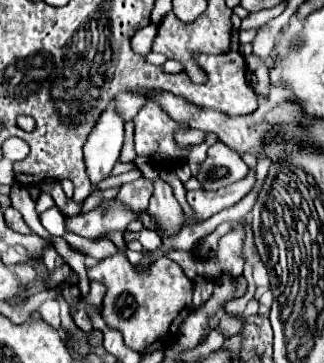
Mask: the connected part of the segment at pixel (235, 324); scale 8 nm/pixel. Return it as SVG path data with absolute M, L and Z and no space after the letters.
M224 312L220 317L219 327L228 339L240 332L242 328L242 316L234 317Z

